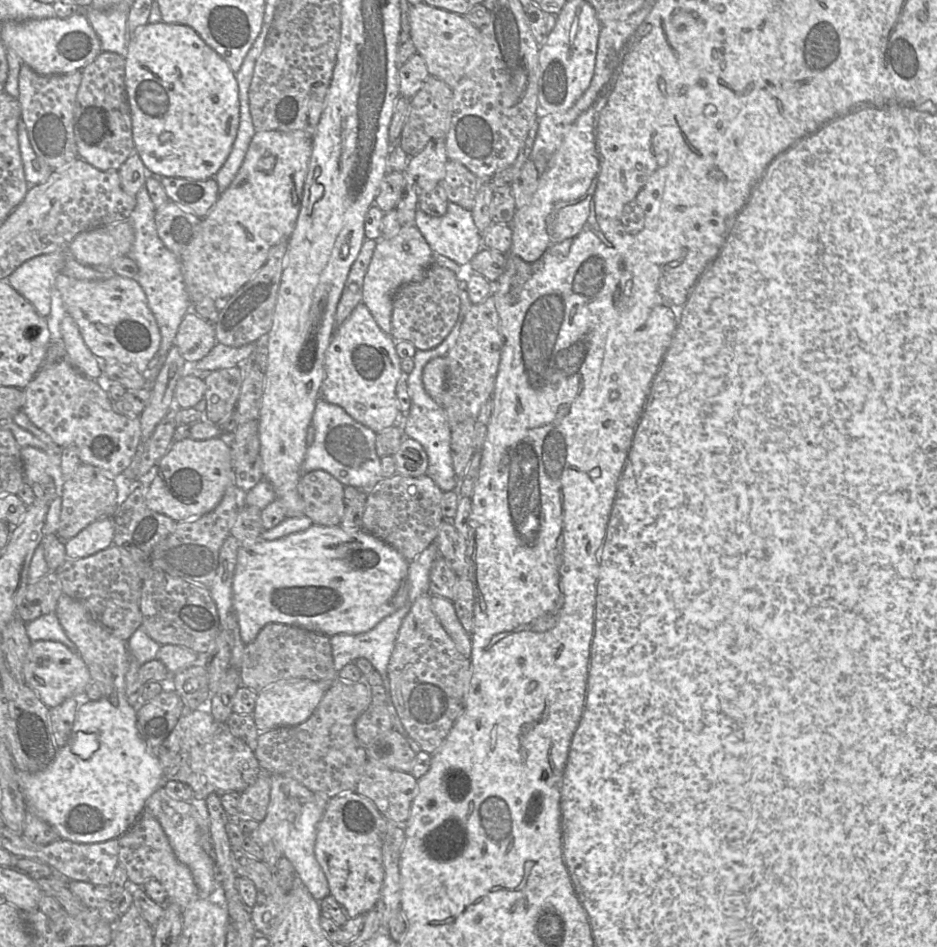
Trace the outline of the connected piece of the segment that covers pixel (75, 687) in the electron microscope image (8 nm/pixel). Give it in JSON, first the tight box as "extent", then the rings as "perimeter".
{"extent":[23,640,92,708],"perimeter":[[[50,640],[32,642],[26,656],[23,673],[24,683],[33,689],[49,708],[56,707],[66,699],[86,692],[92,680],[87,665],[78,653],[71,651],[61,642]]]}

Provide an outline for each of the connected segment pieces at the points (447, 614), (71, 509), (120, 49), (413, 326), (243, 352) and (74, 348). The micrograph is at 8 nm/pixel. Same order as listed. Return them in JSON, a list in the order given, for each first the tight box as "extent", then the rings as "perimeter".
[{"extent":[431,595,471,658],"perimeter":[[[431,595],[433,611],[456,648],[466,658],[471,657],[471,634],[466,632],[457,618],[453,602],[441,596]]]},{"extent":[57,463,119,540],"perimeter":[[[81,463],[72,475],[65,477],[60,523],[57,530],[60,539],[69,540],[94,521],[102,517],[113,517],[119,507],[116,505],[117,487],[114,478],[102,469],[85,463]]]},{"extent":[87,8,128,57],"perimeter":[[[87,8],[89,23],[101,42],[102,52],[114,52],[126,57],[128,45],[128,11],[117,8],[97,10]]]},{"extent":[391,263,460,350],"perimeter":[[[436,263],[419,282],[401,286],[393,299],[391,337],[408,341],[417,350],[430,350],[441,344],[454,327],[460,313],[459,279],[450,269]]]},{"extent":[182,342,255,380],"perimeter":[[[217,342],[200,361],[185,361],[182,376],[194,375],[204,380],[215,370],[240,366],[254,350],[255,343],[241,347],[230,347]]]},{"extent":[60,313,101,380],"perimeter":[[[68,313],[60,322],[61,342],[65,348],[65,358],[70,364],[88,378],[96,380],[101,375],[101,369],[96,356],[85,344],[79,328]]]}]

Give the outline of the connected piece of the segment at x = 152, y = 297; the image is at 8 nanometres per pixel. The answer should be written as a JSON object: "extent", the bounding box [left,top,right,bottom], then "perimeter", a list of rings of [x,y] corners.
{"extent":[127,185,190,389],"perimeter":[[[144,185],[136,195],[136,206],[127,219],[134,230],[134,243],[127,256],[130,256],[138,265],[139,272],[136,280],[147,297],[148,305],[156,319],[161,334],[158,363],[153,369],[147,369],[143,374],[146,379],[144,388],[149,389],[153,388],[170,348],[175,345],[179,325],[190,309],[190,299],[186,291],[181,264],[175,254],[160,239],[155,225],[155,214],[156,208]]]}

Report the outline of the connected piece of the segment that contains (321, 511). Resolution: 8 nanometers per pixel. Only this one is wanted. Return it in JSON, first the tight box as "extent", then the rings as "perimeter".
{"extent":[297,470,346,524],"perimeter":[[[323,470],[311,471],[301,475],[297,489],[304,504],[304,515],[313,524],[340,524],[346,505],[344,486],[336,478]]]}

